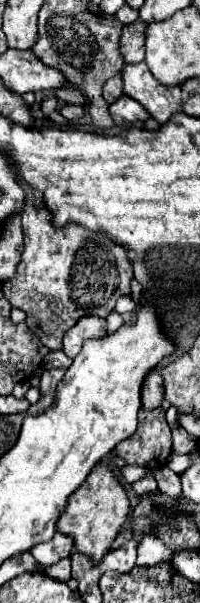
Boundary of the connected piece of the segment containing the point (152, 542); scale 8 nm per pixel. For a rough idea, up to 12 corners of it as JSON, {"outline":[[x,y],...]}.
{"outline":[[151,534],[141,536],[137,566],[153,566],[171,552]]}

